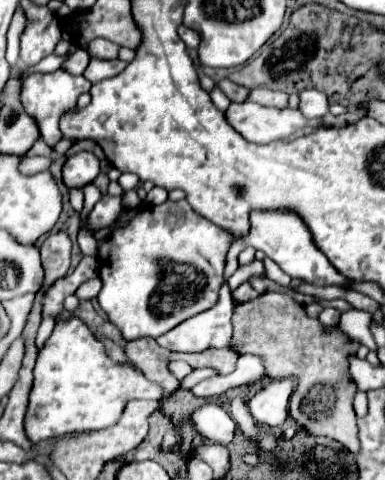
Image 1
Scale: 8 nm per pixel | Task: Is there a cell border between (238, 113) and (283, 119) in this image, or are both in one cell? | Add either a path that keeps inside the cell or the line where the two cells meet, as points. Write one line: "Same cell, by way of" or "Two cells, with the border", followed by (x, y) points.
Same cell, by way of (260, 115)

